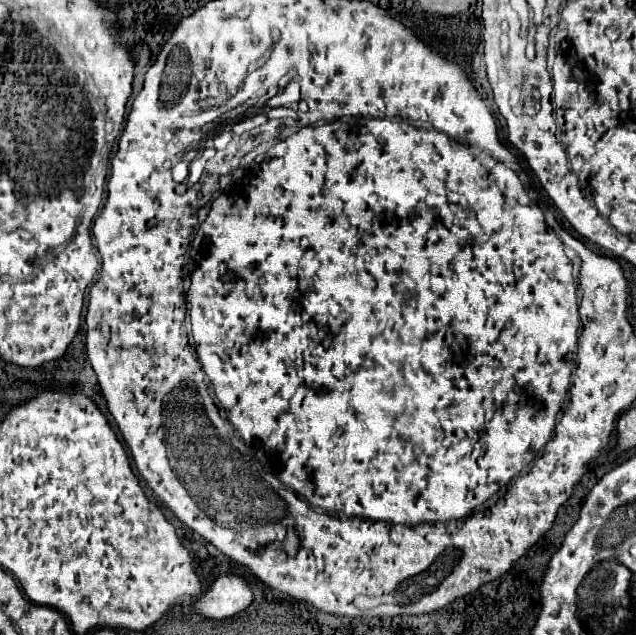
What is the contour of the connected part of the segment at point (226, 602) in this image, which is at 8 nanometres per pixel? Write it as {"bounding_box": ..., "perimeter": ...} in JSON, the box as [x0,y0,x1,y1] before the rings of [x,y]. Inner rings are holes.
{"bounding_box":[194,575,252,619],"perimeter":[[[218,575],[212,587],[194,603],[198,613],[212,619],[232,617],[252,603],[252,591],[242,577]]]}

